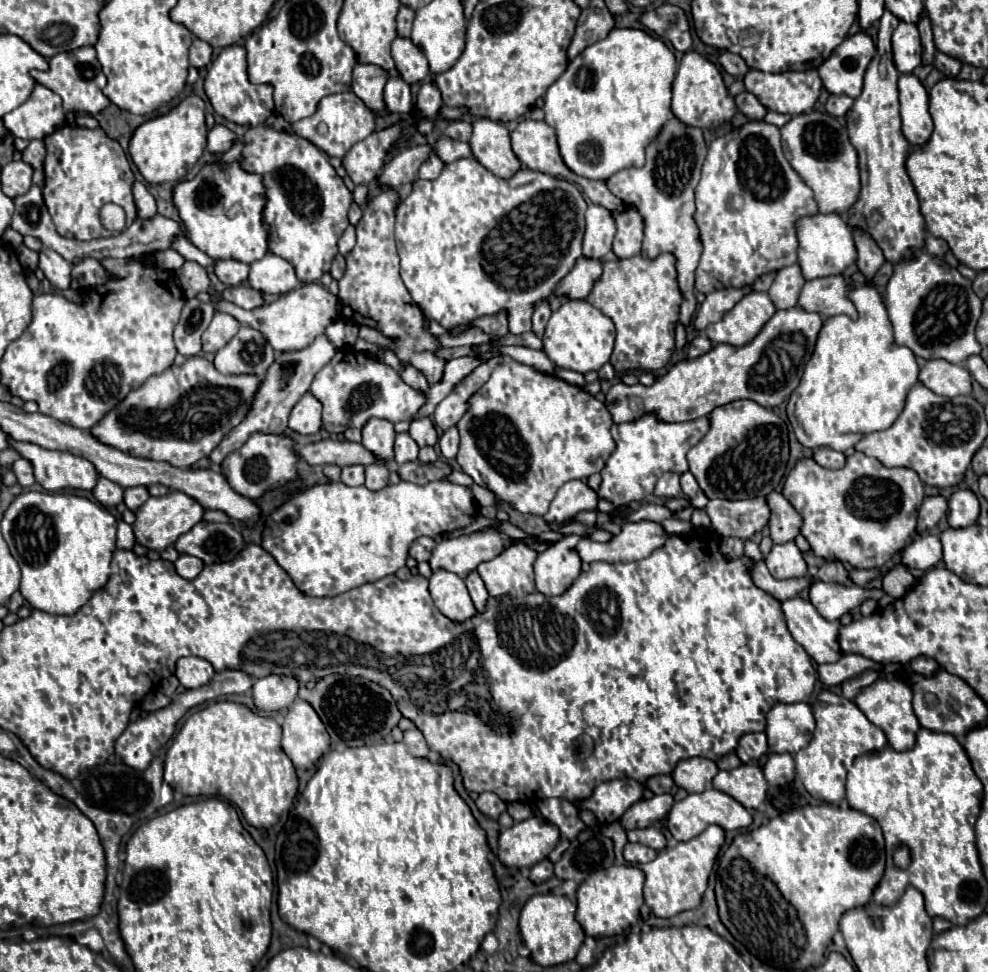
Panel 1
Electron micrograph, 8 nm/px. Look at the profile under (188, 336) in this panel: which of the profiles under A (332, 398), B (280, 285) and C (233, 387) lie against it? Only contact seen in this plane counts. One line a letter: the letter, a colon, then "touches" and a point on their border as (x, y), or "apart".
A: apart
B: apart
C: touches (193, 356)

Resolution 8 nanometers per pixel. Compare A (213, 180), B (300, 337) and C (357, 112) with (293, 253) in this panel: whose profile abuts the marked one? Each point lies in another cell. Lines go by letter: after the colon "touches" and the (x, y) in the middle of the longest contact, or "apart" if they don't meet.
A: touches (264, 195)
B: touches (309, 283)
C: touches (298, 136)

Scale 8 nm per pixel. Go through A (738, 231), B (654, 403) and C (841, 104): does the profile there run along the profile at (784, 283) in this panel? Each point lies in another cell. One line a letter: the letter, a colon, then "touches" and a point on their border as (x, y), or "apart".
A: touches (786, 266)
B: touches (787, 308)
C: apart

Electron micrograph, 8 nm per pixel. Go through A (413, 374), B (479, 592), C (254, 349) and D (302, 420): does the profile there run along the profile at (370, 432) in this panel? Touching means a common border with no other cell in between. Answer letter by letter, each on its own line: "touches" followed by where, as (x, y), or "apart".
A: apart
B: apart
C: apart
D: apart

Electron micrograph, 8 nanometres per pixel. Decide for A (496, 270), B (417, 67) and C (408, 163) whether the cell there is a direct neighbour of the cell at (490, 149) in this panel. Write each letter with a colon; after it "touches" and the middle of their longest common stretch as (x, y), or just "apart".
A: touches (493, 172)
B: apart
C: apart

